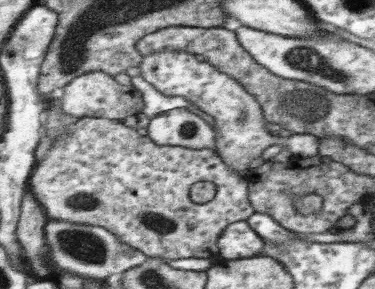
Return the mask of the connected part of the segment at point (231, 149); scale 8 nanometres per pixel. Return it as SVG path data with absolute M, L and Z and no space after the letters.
M164 50L141 55L139 58L139 75L159 94L180 96L213 118L215 134L218 134L215 151L226 167L247 173L251 160L256 159L263 150L274 144L285 145L286 150L292 153L292 158L317 155L318 138L316 136L296 134L291 140L271 136L263 126L264 114L261 114L262 107L257 98L253 98L253 95L237 79L219 71L209 62L203 62L190 51Z

